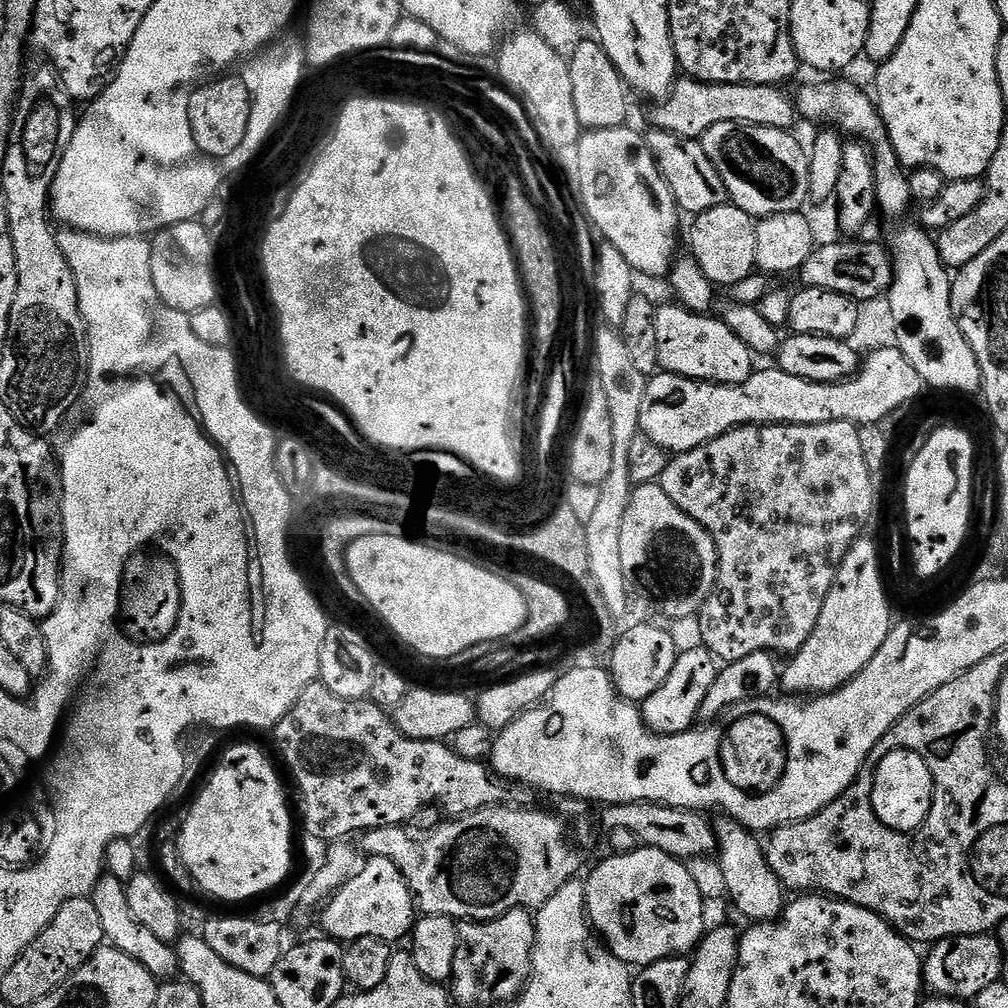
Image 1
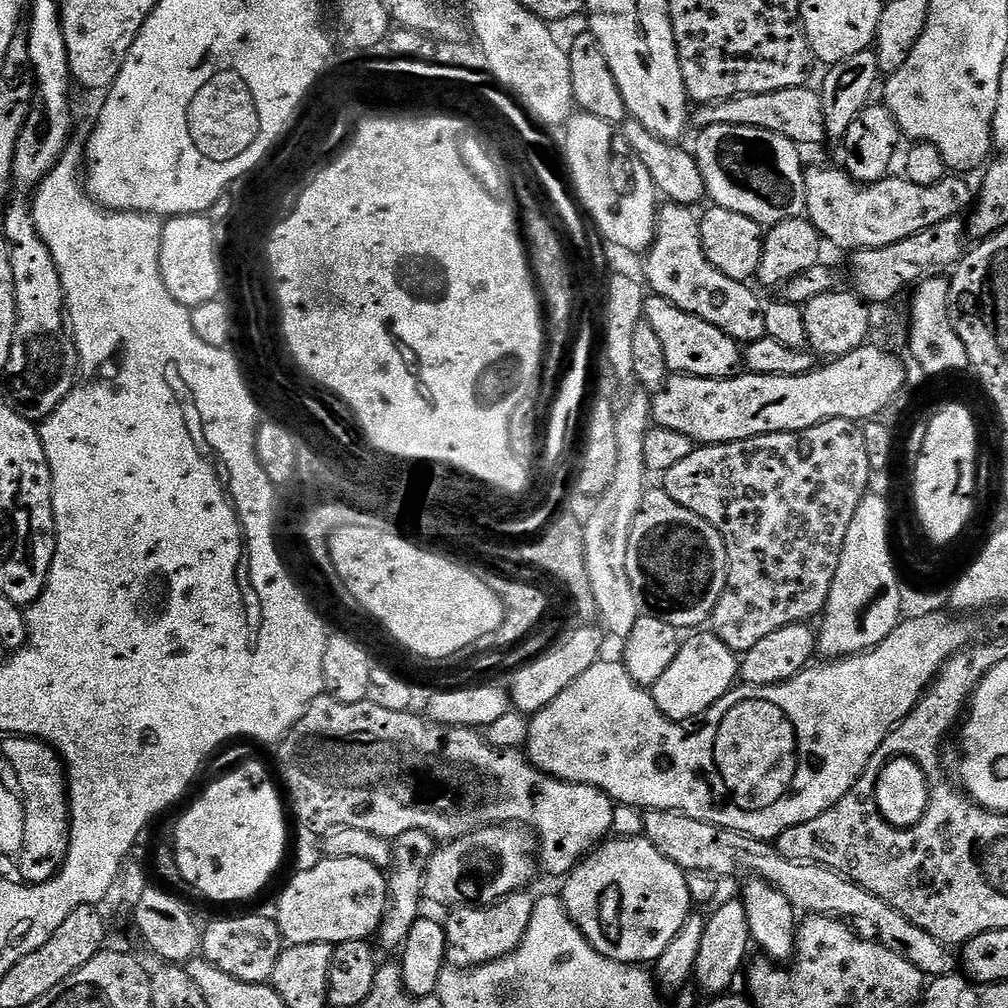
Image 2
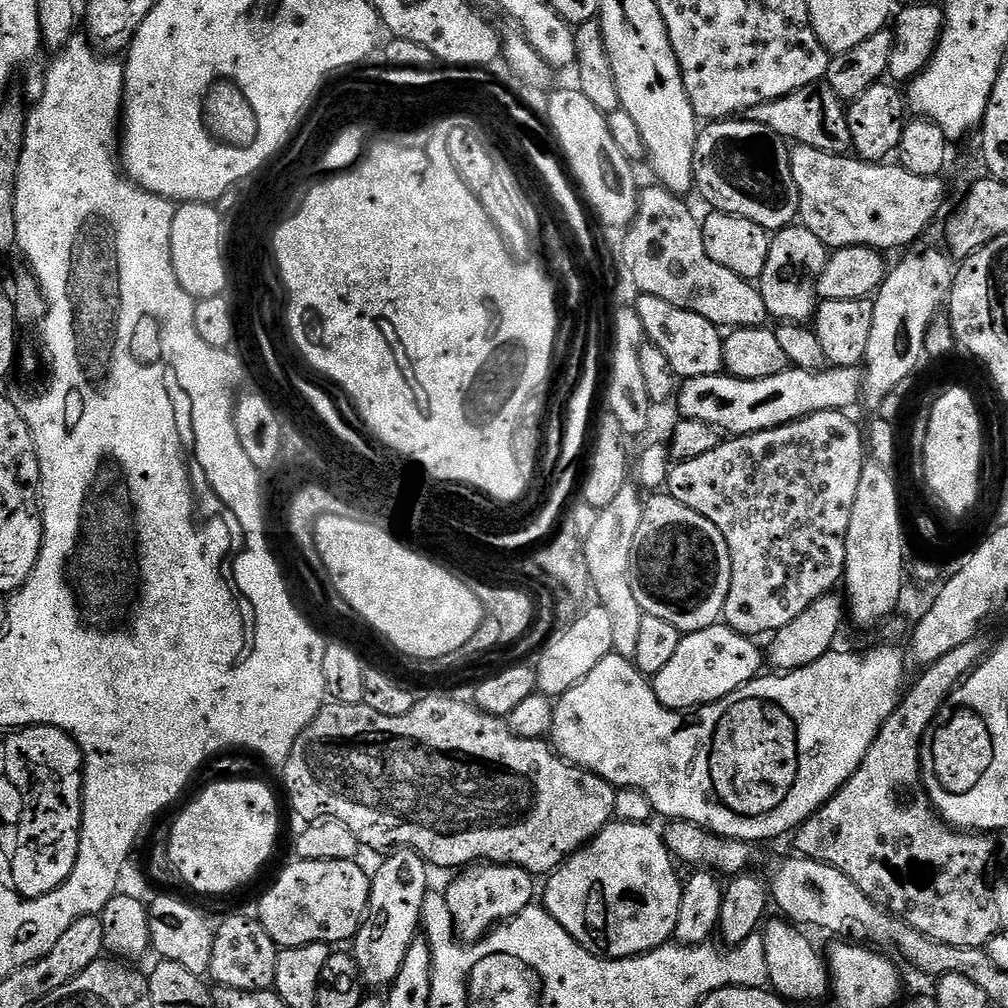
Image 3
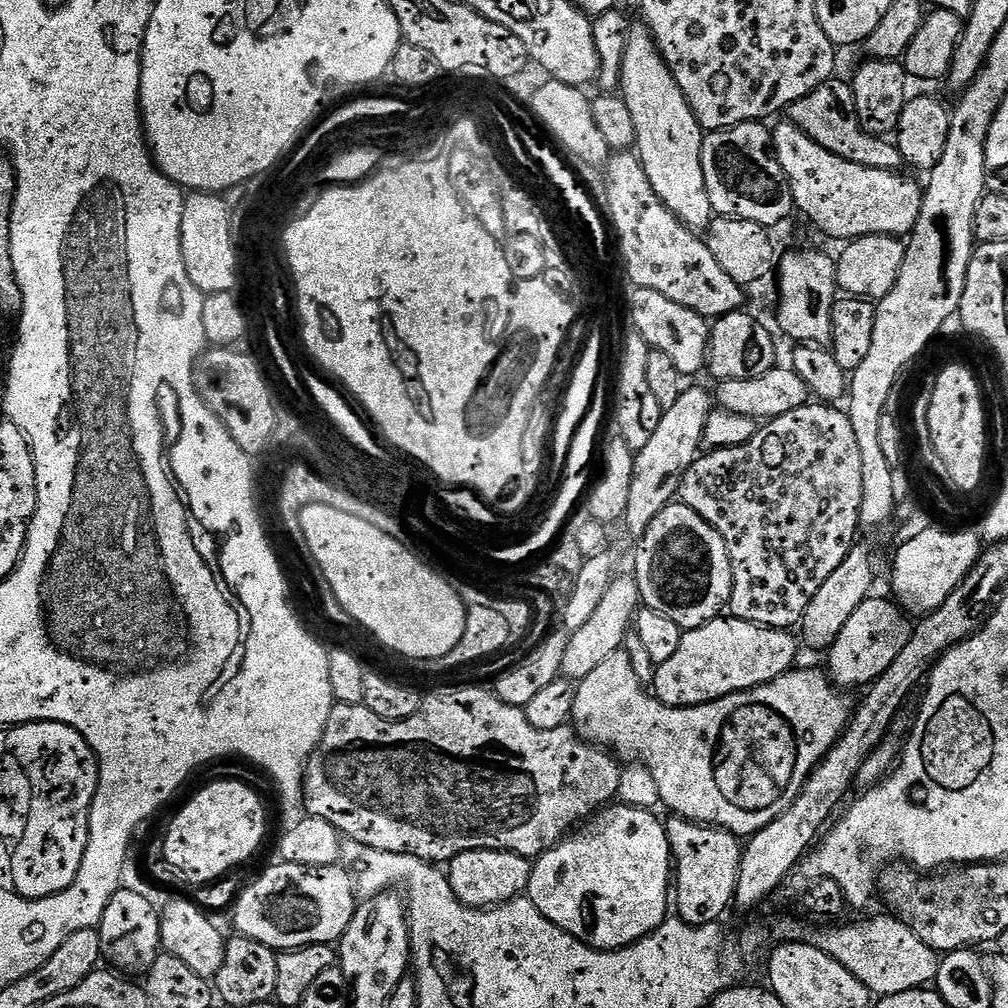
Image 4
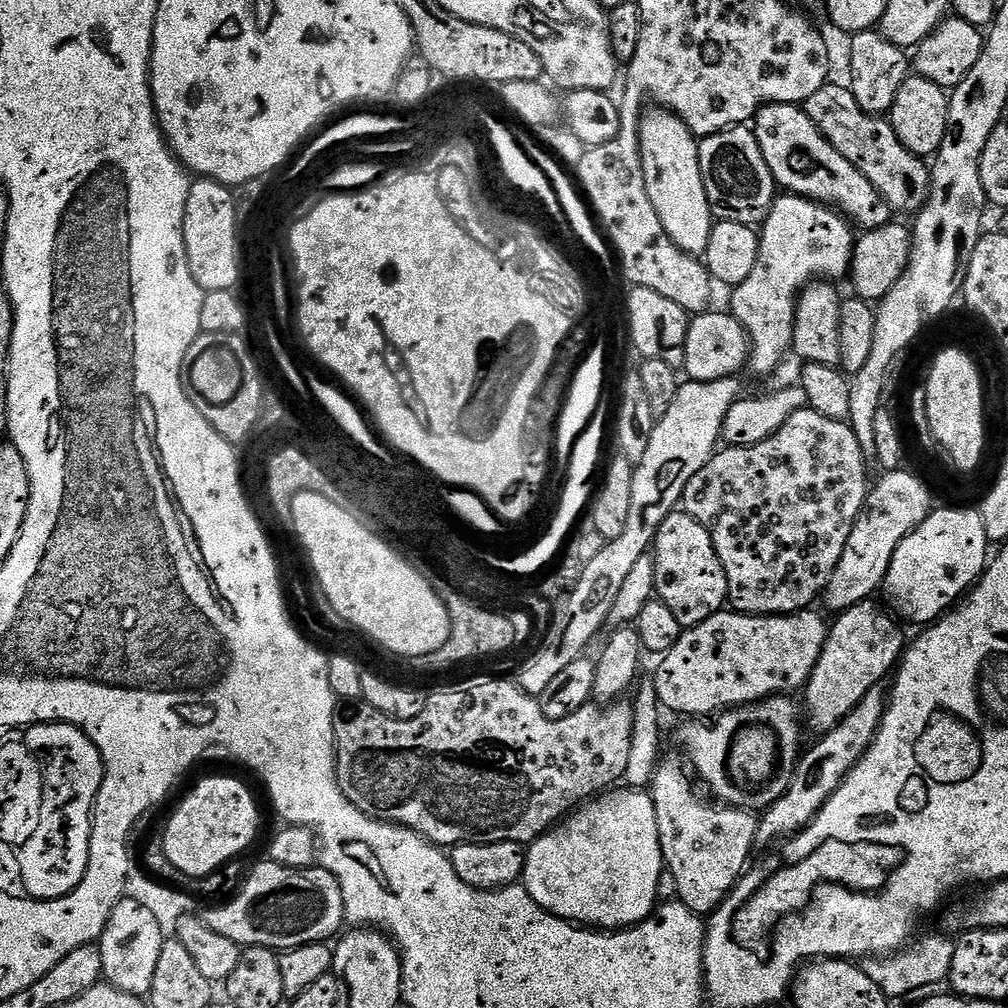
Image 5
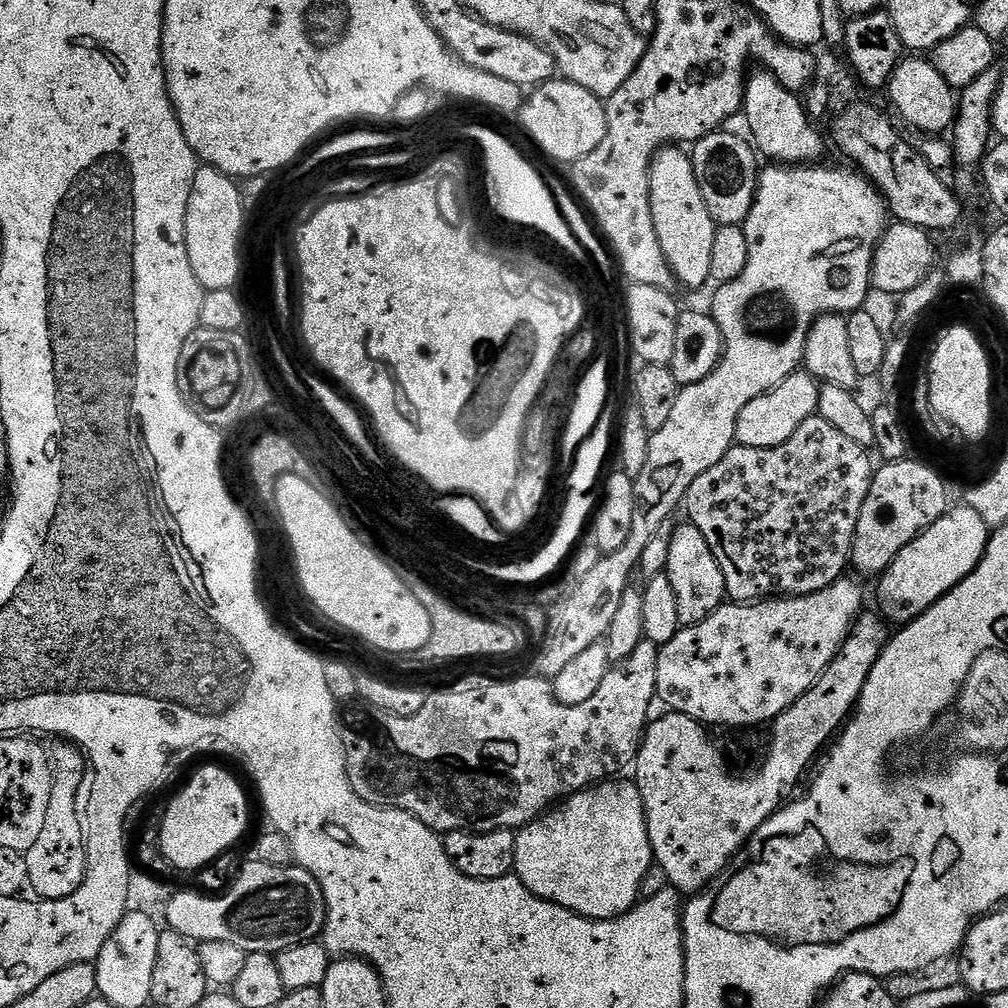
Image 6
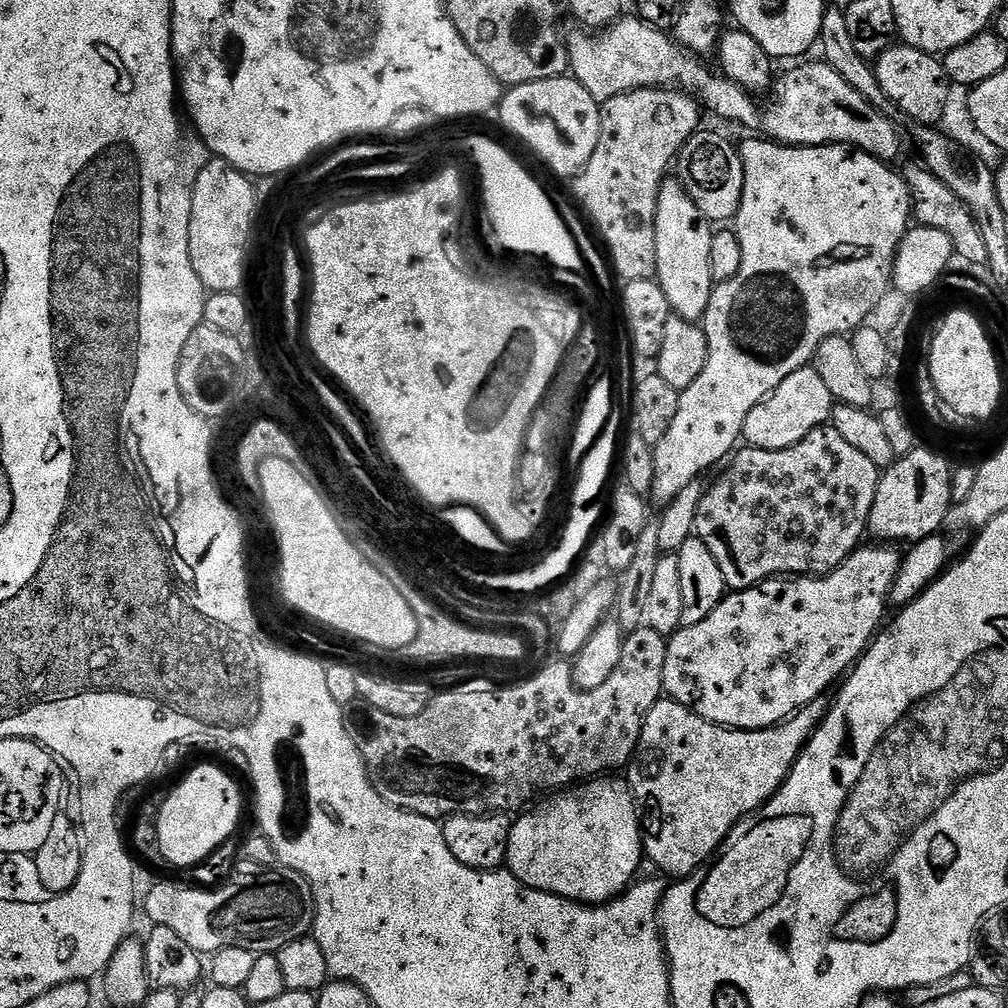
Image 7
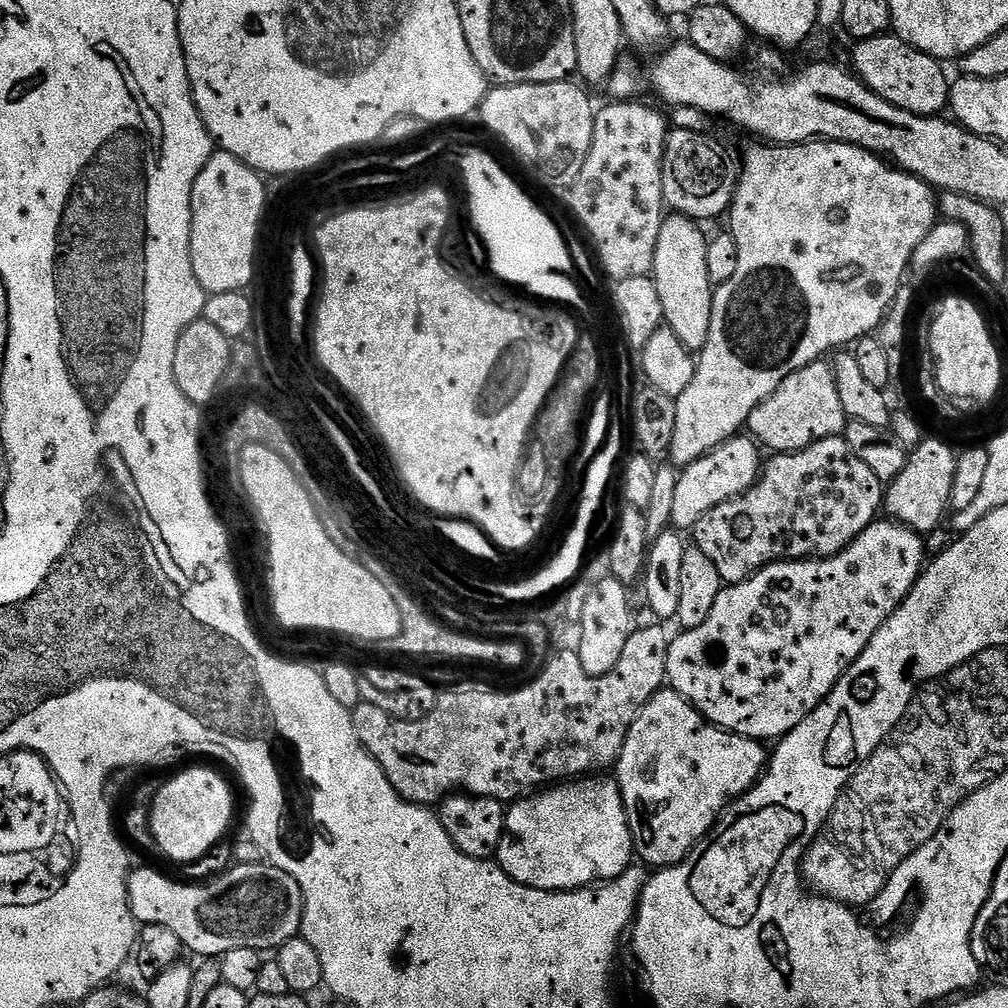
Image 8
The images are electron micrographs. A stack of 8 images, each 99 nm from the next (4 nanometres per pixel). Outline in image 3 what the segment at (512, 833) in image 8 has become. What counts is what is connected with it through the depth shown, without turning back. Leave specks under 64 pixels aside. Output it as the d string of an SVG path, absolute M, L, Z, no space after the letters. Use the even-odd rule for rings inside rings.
M648 822L607 824L594 839L573 852L543 881L542 907L595 956L625 960L627 956L640 956L643 952L660 948L676 935L682 880L676 877L677 865L664 845L663 835L651 826Z

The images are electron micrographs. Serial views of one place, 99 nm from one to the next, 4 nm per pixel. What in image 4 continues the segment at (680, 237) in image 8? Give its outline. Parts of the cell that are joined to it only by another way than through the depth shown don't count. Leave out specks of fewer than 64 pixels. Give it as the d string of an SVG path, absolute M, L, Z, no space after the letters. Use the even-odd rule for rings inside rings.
M633 27L629 31L626 50L622 58L622 78L620 79L620 92L626 106L630 106L630 118L634 118L634 130L636 131L634 148L640 157L640 165L646 170L646 178L650 178L650 186L654 194L658 194L662 203L687 228L704 230L714 219L710 206L710 194L704 188L704 175L702 174L702 146L706 133L696 121L696 113L688 105L688 99L682 94L674 74L668 69L668 63L660 57L656 39L647 27L639 27Z

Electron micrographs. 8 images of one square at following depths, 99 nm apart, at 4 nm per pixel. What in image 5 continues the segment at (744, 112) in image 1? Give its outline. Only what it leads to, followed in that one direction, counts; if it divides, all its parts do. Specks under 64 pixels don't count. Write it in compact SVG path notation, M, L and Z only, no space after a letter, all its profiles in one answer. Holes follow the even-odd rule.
M830 83L824 84L818 94L810 94L802 107L826 142L830 142L830 146L850 162L850 166L857 168L879 190L880 197L895 213L915 214L924 207L932 190L932 173L921 157L910 154L910 150L898 142L891 119L871 116L858 106L858 98L854 98L851 88L843 89Z

